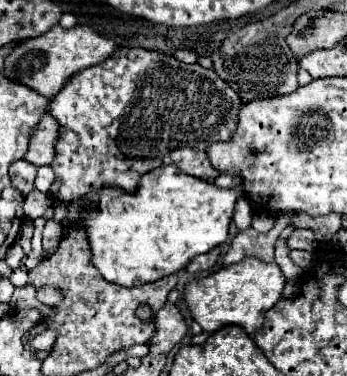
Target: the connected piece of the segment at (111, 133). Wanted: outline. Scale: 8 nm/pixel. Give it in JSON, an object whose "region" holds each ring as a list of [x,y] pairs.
{"region":[[[141,48],[117,50],[103,64],[73,74],[63,90],[49,100],[49,112],[59,122],[59,138],[55,144],[55,158],[51,162],[55,180],[49,194],[61,202],[69,202],[103,186],[119,186],[131,194],[145,172],[165,164],[173,164],[185,174],[213,182],[219,172],[207,160],[205,148],[213,142],[225,142],[231,138],[237,128],[239,108],[241,98],[237,92],[213,70],[199,64],[183,64],[173,56],[161,56]]]}

